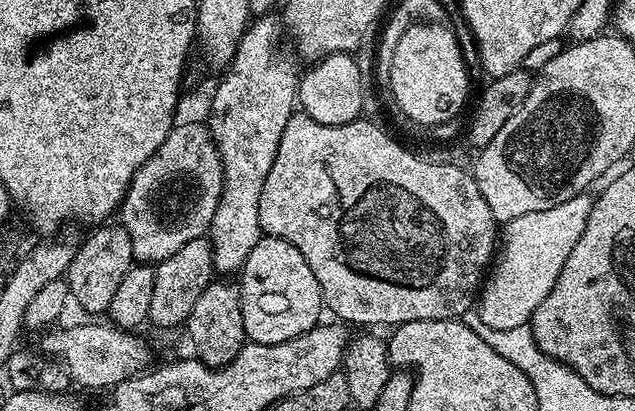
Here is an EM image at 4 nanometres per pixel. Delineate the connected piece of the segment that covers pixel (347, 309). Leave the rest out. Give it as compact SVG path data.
M294 111L283 130L283 138L279 138L279 150L275 154L275 162L271 162L267 182L263 182L263 194L259 194L261 231L266 236L291 242L291 246L295 246L295 250L299 250L299 254L307 258L307 266L311 266L311 274L315 274L315 282L319 282L324 307L328 311L330 308L337 315L334 317L346 325L396 326L416 320L455 320L464 317L474 307L486 279L487 269L494 259L495 249L499 244L499 221L491 214L491 206L487 206L487 198L483 198L472 171L425 161L421 154L408 152L399 141L392 140L379 124L372 119L358 118L343 126L323 126L304 112Z

